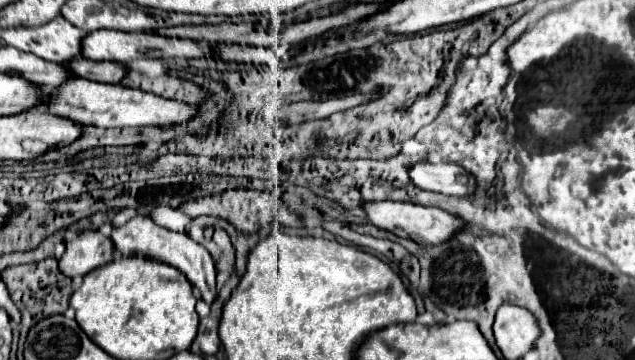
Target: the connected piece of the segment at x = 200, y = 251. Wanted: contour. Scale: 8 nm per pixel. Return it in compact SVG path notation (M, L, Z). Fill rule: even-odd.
M135 214L133 218L129 218L123 226L115 226L113 232L111 232L111 240L113 240L113 246L123 254L123 256L129 256L129 254L141 254L141 256L147 256L147 258L155 258L159 262L165 262L165 264L171 264L175 266L177 270L181 270L187 280L191 284L195 284L201 292L201 298L211 304L215 300L215 260L211 258L211 254L207 252L205 246L197 244L195 240L191 240L185 232L173 232L173 230L167 230L163 226L157 226L149 216L143 216L143 214Z

